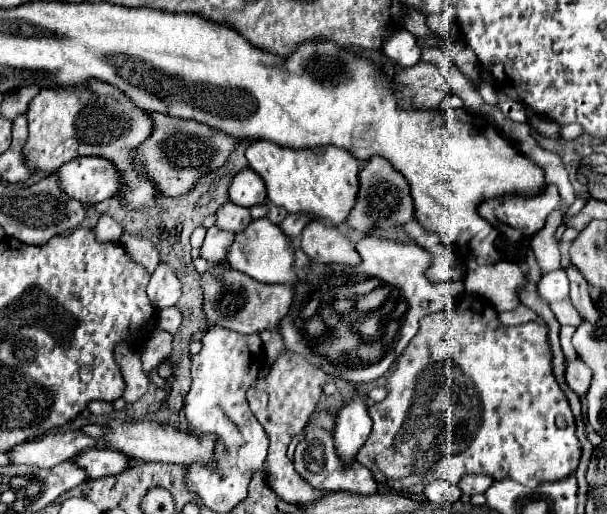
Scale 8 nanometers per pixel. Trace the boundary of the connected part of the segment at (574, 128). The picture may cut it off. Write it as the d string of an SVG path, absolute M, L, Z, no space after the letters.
M547 118L547 122L557 125L559 127L561 137L567 140L576 139L583 134L583 128L579 124L572 123L572 124L561 125L557 121L551 118Z

